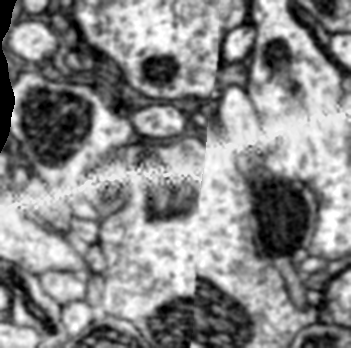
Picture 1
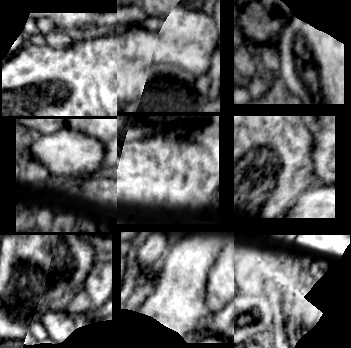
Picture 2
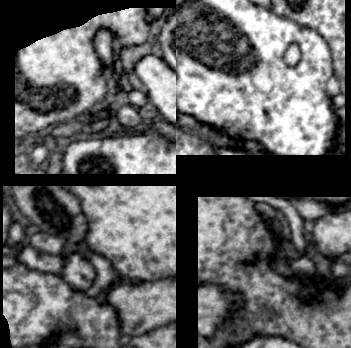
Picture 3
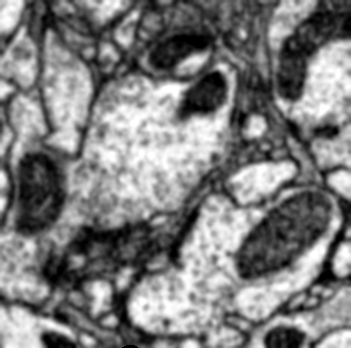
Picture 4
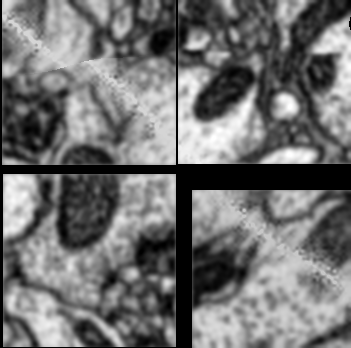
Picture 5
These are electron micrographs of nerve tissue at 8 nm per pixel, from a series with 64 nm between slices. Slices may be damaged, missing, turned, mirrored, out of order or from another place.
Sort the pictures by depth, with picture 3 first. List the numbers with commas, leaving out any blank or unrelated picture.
3, 4, 5, 2, 1

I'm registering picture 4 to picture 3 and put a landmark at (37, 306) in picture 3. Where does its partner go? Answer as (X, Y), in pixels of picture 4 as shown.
(96, 2)

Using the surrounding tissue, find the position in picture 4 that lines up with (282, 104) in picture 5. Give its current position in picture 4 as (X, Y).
(250, 121)

